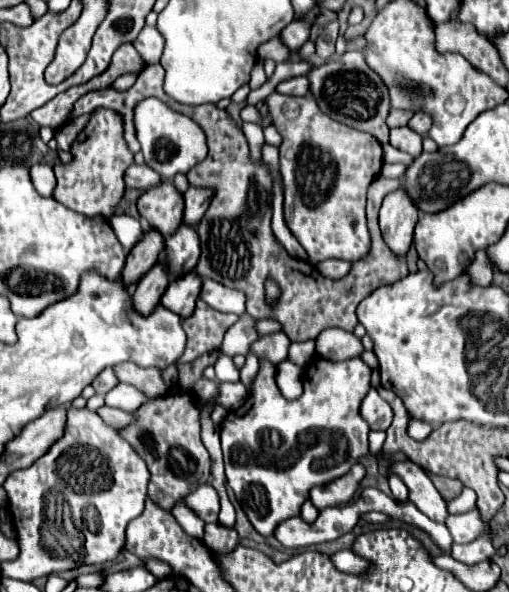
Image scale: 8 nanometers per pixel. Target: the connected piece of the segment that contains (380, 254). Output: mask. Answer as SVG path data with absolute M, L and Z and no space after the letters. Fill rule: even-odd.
M147 65L139 73L135 85L127 91L117 91L113 87L89 91L77 101L67 123L73 123L79 115L91 113L97 107L109 107L121 115L125 141L133 154L136 154L139 151L139 143L135 139L135 129L133 129L133 107L145 97L157 97L165 101L171 109L197 121L207 135L207 145L209 145L207 157L201 163L197 163L193 171L187 173L187 179L191 185L215 189L215 197L211 199L211 205L205 217L197 225L197 233L201 239L201 257L195 269L201 277L211 277L223 285L245 291L249 315L277 319L283 325L283 331L291 337L291 341L315 339L323 329L329 329L329 327L341 327L345 331L353 331L355 325L359 323L355 313L357 305L381 285L395 283L405 275L409 275L405 259L399 255L393 255L393 251L385 247L385 241L381 239L381 231L377 225L381 201L385 193L398 189L400 179L392 180L379 176L369 187L367 221L369 221L369 231L373 241L369 255L353 263L353 269L347 277L337 281L325 279L319 275L319 271L313 265L289 257L283 245L275 241L275 235L271 231L271 175L265 165L253 165L249 161L249 145L245 141L245 135L237 131L237 125L231 121L231 115L227 111L217 109L213 103L181 105L171 97L167 97L163 91L161 65ZM267 277L273 277L283 291L279 303L273 309L265 303L263 283Z

